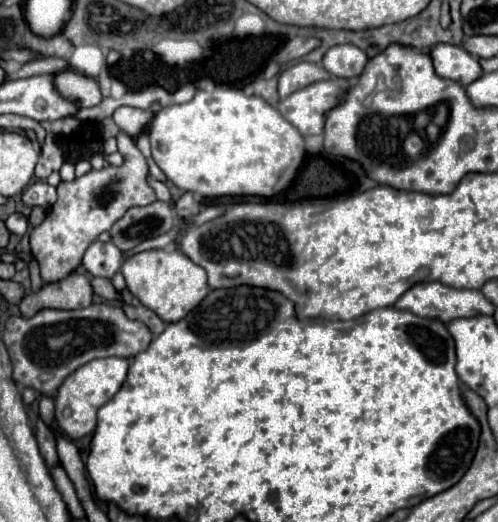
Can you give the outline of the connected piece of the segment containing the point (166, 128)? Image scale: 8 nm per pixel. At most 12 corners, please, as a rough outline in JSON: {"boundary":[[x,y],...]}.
{"boundary":[[216,86],[150,124],[184,192],[274,196],[304,138],[260,96]]}

